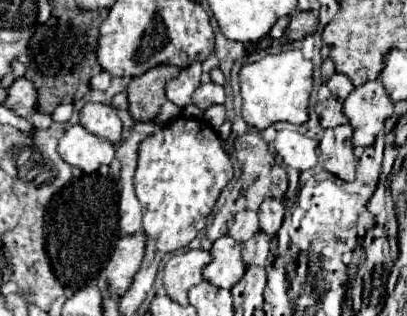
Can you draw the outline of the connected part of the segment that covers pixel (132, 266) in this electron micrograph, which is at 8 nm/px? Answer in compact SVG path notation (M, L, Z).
M138 231L134 235L124 235L116 241L114 253L108 261L108 283L110 289L120 297L138 273L146 251L146 235Z

